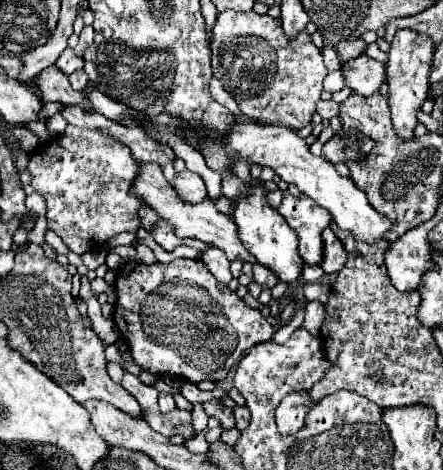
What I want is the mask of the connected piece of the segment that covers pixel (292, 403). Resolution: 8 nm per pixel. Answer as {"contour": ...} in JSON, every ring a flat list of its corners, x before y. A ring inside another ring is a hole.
{"contour":[[307,391,294,392,286,396,276,409,275,421,280,434,294,434,302,428,304,416,315,405]]}

